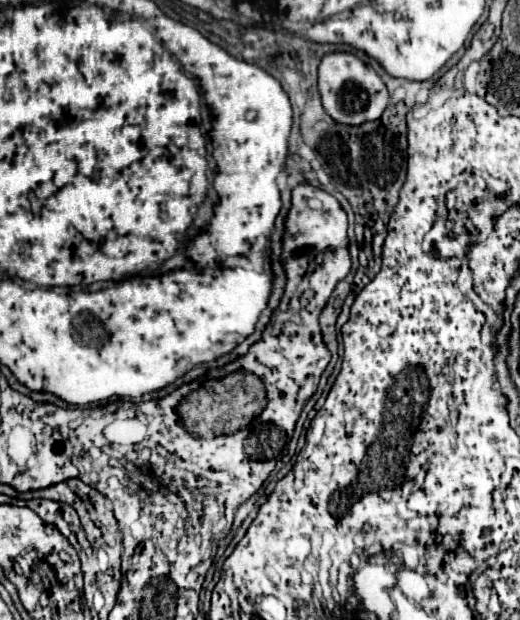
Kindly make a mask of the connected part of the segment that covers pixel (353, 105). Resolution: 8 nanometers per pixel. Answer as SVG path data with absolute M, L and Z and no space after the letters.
M331 52L323 56L319 64L319 92L329 116L333 116L333 120L337 122L351 126L377 120L389 102L387 86L383 84L379 74L349 52Z

